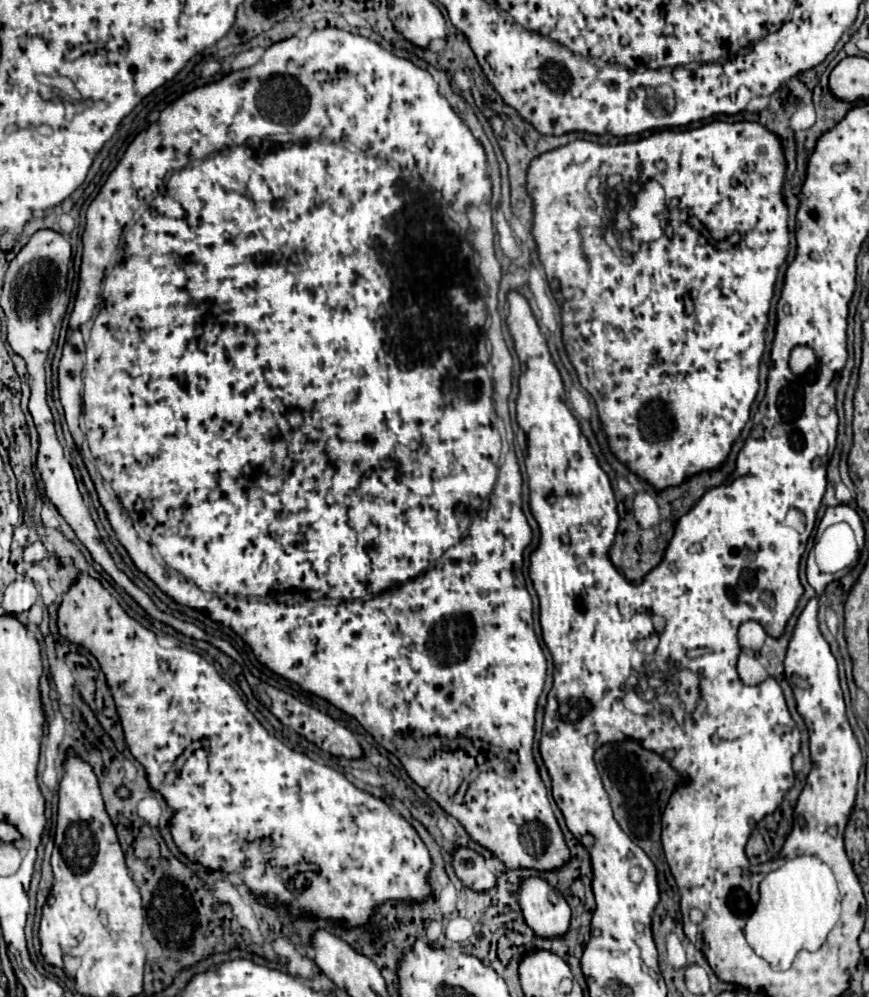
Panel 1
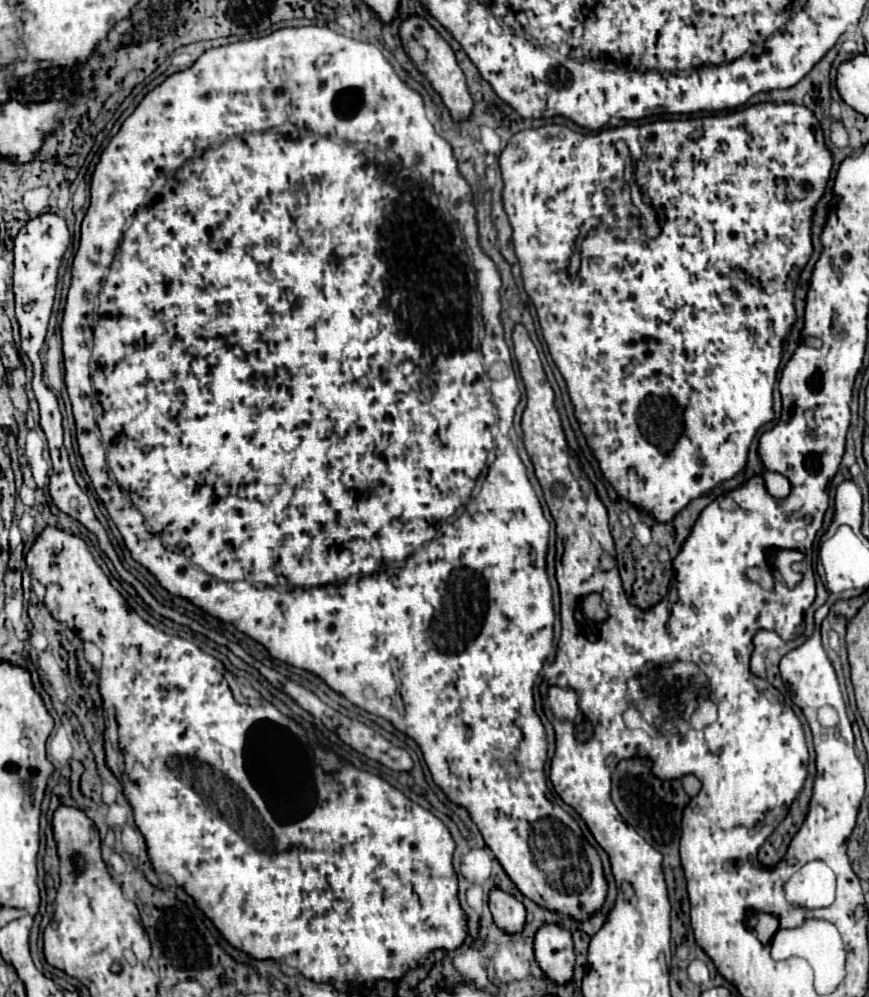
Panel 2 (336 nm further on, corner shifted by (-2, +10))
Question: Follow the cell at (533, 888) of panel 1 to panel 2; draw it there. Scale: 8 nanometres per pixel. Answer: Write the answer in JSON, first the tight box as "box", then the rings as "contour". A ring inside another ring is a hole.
{"box":[534,923,574,981],"contour":[[[544,923],[534,935],[534,955],[552,981],[570,981],[574,971],[574,943],[566,927]]]}

